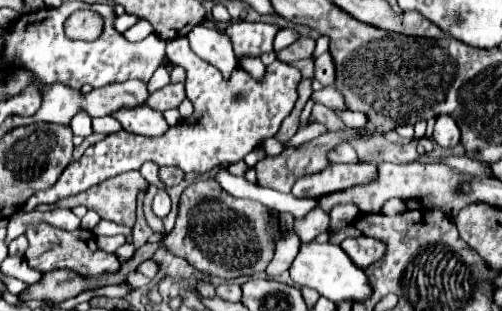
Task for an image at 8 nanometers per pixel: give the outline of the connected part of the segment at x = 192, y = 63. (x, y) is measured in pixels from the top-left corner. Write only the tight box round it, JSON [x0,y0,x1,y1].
[24,38,302,210]

